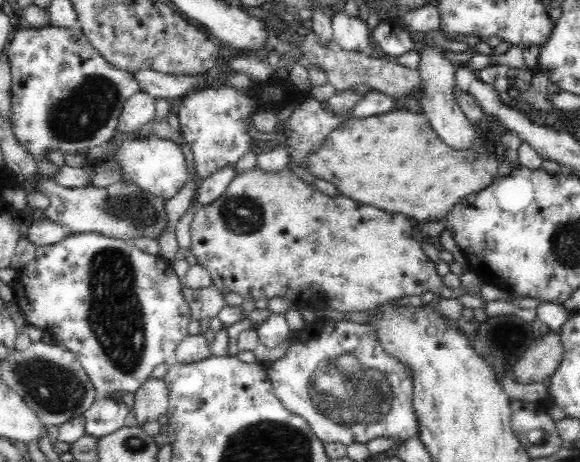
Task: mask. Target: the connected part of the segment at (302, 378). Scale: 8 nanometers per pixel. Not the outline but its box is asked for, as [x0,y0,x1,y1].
[265,320,418,444]

